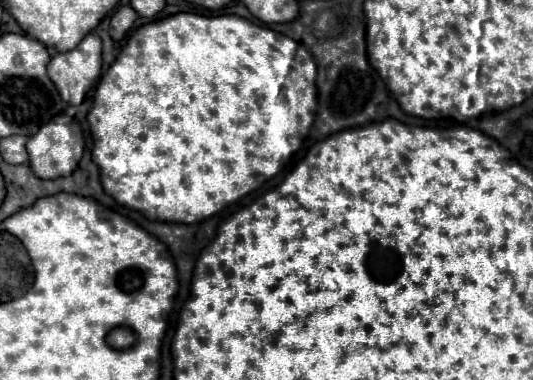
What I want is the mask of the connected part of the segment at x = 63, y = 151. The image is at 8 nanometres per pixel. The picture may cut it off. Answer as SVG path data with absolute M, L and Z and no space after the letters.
M59 114L51 119L47 126L39 129L39 134L31 136L27 142L27 154L33 172L43 178L59 178L59 176L69 176L80 162L84 152L84 141L78 122L65 114Z

